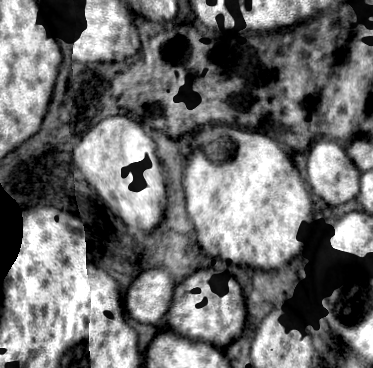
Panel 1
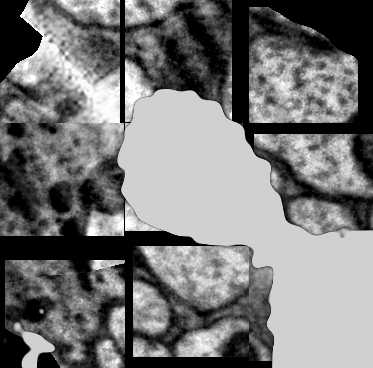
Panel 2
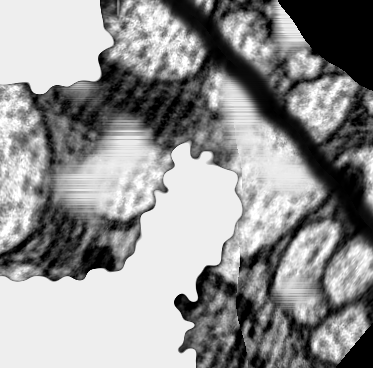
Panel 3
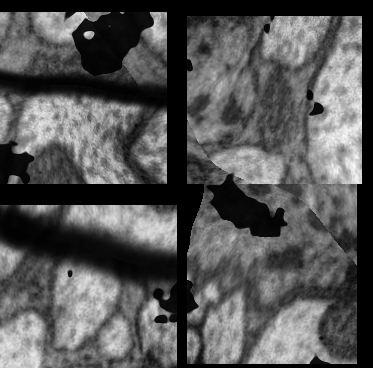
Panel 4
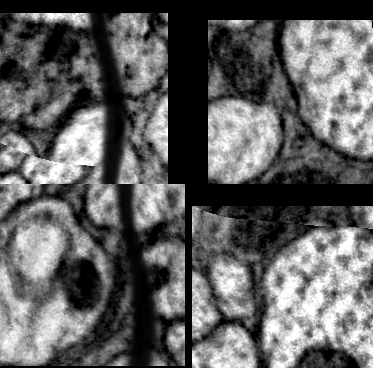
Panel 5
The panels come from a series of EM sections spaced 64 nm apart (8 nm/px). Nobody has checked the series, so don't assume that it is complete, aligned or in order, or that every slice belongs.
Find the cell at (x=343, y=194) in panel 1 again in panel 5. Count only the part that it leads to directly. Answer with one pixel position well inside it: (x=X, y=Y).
(x=51, y=168)

